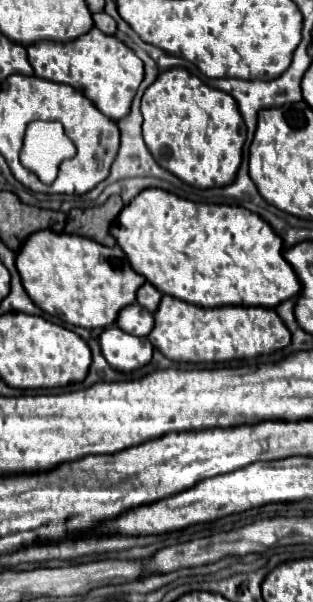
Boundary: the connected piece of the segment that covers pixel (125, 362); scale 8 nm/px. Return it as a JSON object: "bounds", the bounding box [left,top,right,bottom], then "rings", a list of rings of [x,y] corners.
{"bounds":[98,325,154,373],"rings":[[[116,325],[104,329],[98,341],[104,359],[116,371],[130,373],[138,367],[144,367],[152,359],[154,347],[146,337],[132,337]]]}

